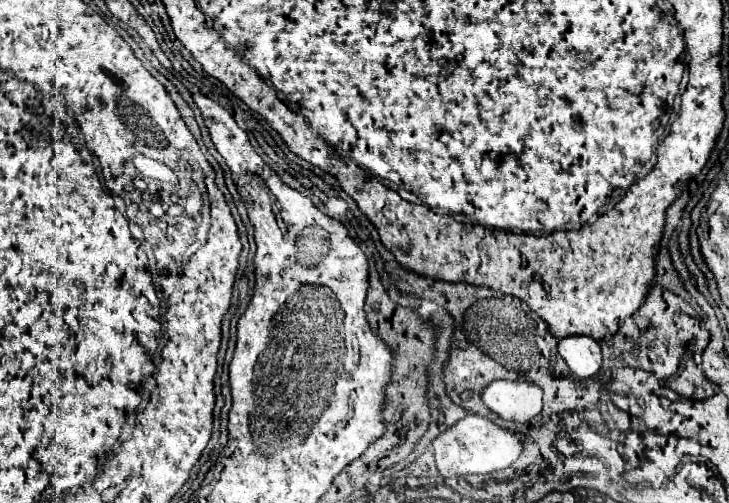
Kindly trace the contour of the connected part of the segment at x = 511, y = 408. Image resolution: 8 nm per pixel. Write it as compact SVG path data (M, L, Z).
M495 380L483 390L483 402L507 420L525 422L541 412L541 388L527 380Z

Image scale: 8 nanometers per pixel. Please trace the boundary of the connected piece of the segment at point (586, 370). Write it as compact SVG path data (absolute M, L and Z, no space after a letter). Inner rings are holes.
M567 336L559 340L559 356L579 378L591 378L601 368L601 346L589 336Z

